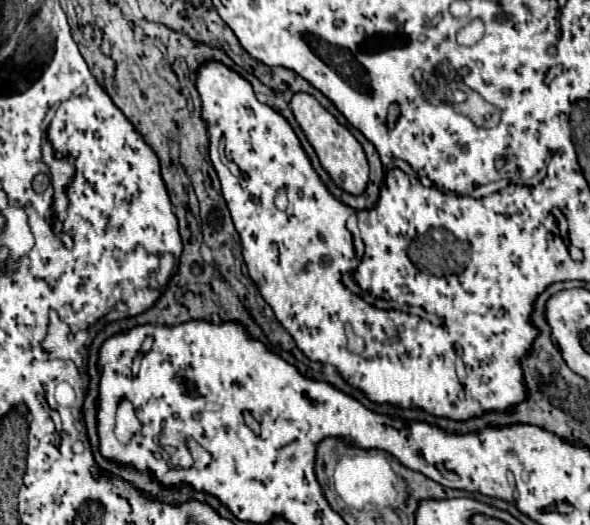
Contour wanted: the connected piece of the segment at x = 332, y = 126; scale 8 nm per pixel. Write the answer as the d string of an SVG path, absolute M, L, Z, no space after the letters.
M297 93L291 99L291 109L307 141L315 149L321 161L321 167L329 173L333 183L351 195L363 195L367 189L367 181L369 181L369 165L367 165L367 159L365 159L365 153L359 141L349 133L349 129L339 125L337 119L325 107L321 107L321 103L309 93Z

